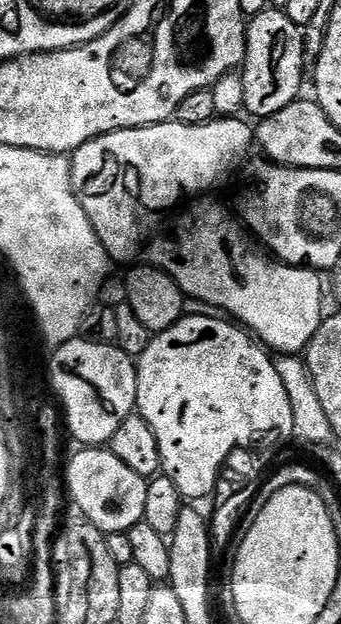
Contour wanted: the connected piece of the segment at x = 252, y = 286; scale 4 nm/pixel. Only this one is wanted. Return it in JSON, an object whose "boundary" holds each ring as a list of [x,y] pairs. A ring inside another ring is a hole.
{"boundary":[[[239,116],[216,117],[214,122],[203,126],[168,120],[158,122],[156,126],[118,130],[94,138],[70,155],[71,183],[81,208],[85,208],[93,228],[103,241],[103,247],[116,263],[140,262],[163,270],[186,297],[215,306],[240,327],[250,331],[268,351],[276,355],[299,356],[306,351],[325,317],[325,282],[319,279],[322,278],[320,271],[272,260],[254,241],[246,242],[243,239],[244,227],[215,195],[223,177],[248,157],[246,154],[251,146],[253,150],[252,123],[242,120]]]}

